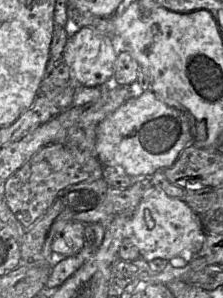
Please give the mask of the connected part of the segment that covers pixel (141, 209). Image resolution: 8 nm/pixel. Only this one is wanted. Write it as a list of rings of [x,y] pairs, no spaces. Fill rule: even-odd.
[[[151,186],[144,194],[139,205],[130,217],[130,237],[137,247],[140,257],[146,262],[164,259],[170,262],[180,258],[189,262],[202,248],[206,233],[201,218],[181,198],[169,197],[156,186]],[[149,211],[154,227],[148,228],[144,213]]]

